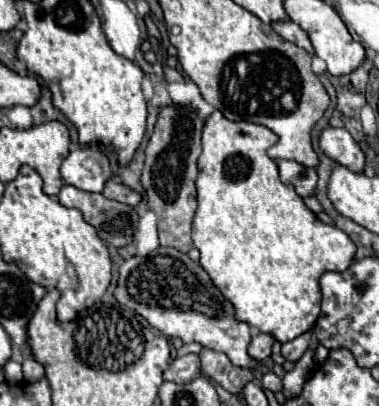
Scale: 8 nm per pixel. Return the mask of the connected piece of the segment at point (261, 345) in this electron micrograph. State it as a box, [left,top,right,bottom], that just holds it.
[248,333,274,361]

